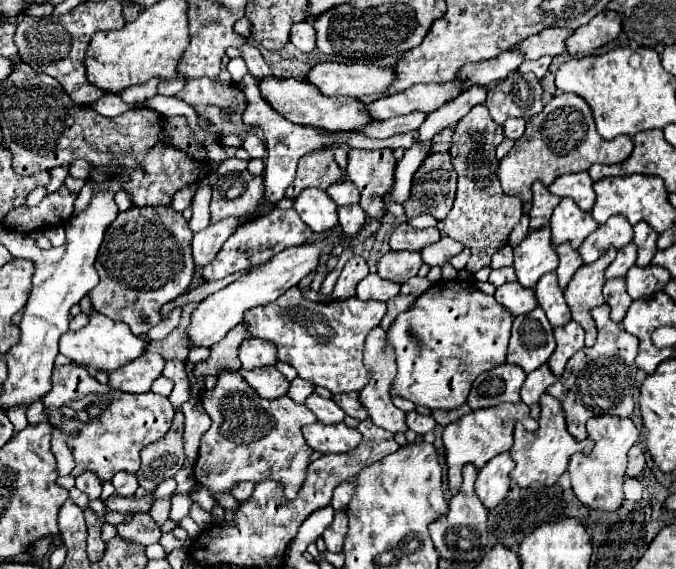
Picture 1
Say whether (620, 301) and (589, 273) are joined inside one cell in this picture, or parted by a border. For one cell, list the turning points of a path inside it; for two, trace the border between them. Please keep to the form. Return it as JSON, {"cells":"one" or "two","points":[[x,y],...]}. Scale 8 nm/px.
{"cells":"two","points":[[605,303],[602,294],[602,288],[604,287],[604,284],[606,283],[607,279]]}

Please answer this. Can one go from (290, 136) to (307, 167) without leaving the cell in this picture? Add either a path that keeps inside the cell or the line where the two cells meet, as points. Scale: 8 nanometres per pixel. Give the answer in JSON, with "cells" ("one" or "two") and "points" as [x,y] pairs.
{"cells":"two","points":[[285,196],[286,190],[296,177],[298,162],[308,154],[327,149]]}

